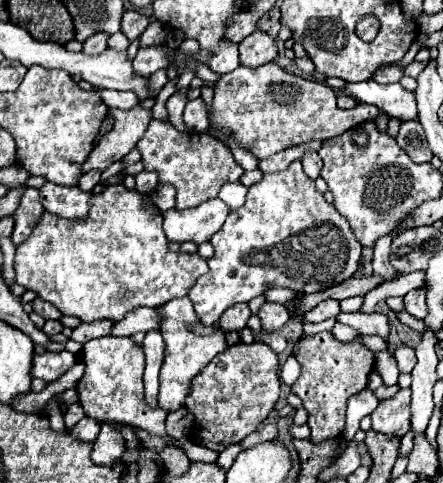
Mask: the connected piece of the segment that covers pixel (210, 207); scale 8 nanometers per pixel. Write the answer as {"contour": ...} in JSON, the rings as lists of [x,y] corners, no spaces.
{"contour":[[[219,198],[206,200],[196,208],[164,212],[164,232],[170,242],[192,240],[196,244],[208,242],[216,228],[221,228],[230,210]]]}

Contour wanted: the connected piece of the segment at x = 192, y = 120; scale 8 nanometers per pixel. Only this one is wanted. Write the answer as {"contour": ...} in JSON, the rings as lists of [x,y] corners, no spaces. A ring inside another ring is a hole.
{"contour":[[[196,98],[196,100],[190,100],[184,108],[184,122],[186,122],[186,128],[188,130],[194,130],[194,132],[206,132],[210,122],[208,122],[208,110],[206,110],[206,104],[202,102],[202,98]]]}

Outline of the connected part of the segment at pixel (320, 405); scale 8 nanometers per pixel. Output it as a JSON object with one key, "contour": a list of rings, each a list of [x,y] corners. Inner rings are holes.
{"contour":[[[330,332],[304,336],[294,346],[294,358],[302,366],[302,374],[292,386],[292,392],[302,400],[308,412],[308,426],[312,430],[310,442],[320,444],[328,438],[340,438],[346,426],[348,398],[368,386],[368,376],[374,370],[374,352],[354,340],[350,344],[338,342]]]}

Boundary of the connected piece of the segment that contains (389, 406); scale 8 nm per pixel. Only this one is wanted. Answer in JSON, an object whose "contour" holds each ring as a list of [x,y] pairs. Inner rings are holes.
{"contour":[[[400,388],[392,398],[382,400],[370,418],[376,432],[402,438],[410,430],[410,388]]]}

